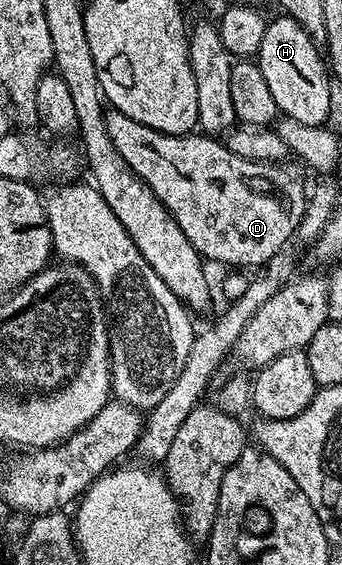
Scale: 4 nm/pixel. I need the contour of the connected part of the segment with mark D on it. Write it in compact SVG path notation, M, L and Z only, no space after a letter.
M113 108L105 111L106 128L116 152L128 160L128 168L148 184L168 208L172 220L180 224L180 232L192 240L192 248L201 254L207 263L223 262L226 268L246 268L242 266L265 267L272 256L287 249L288 240L295 237L295 230L301 222L307 201L306 186L298 178L296 171L286 164L256 162L234 155L221 141L201 132L189 134L165 134L156 128L148 128L132 116Z

